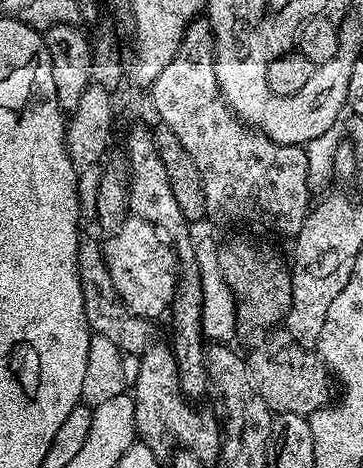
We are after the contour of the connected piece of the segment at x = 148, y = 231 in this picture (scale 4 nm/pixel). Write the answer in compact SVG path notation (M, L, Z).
M127 217L113 228L110 240L104 243L108 272L122 303L134 315L148 320L165 316L170 309L178 284L178 256L169 242L148 221Z

